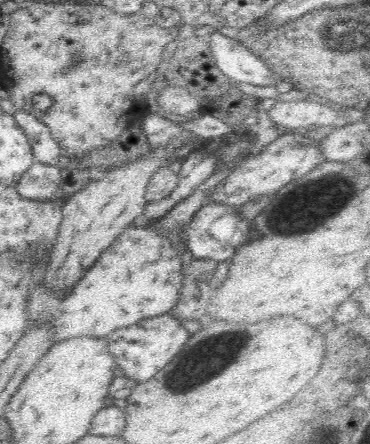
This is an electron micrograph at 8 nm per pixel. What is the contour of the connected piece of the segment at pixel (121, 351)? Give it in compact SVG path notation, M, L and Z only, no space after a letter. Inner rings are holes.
M160 315L160 317L150 317L146 321L140 321L136 325L124 327L114 331L108 339L108 349L116 359L116 365L128 375L138 381L148 381L152 379L168 361L176 357L176 353L188 343L190 333L186 331L174 317L170 315Z

